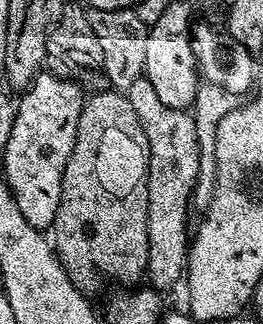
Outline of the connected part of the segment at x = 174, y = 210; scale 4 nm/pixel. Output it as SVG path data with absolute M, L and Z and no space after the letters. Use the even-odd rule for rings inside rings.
M145 77L133 81L133 85L125 91L129 105L137 112L141 121L141 129L149 145L149 169L147 170L147 228L149 229L149 261L146 278L150 286L156 289L171 287L182 280L187 266L189 250L189 229L187 231L187 206L190 208L195 194L195 182L199 179L199 132L195 127L195 119L190 110L174 111L157 98L157 91Z

